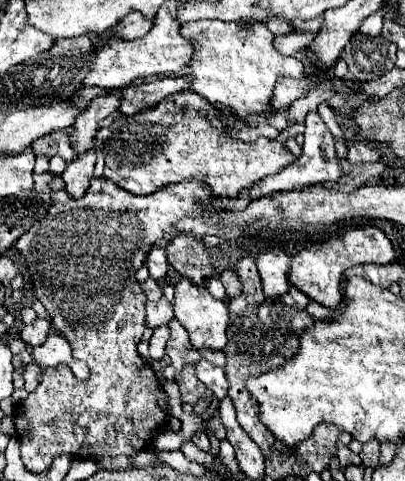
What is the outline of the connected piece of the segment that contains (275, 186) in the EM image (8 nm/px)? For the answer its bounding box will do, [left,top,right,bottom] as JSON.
[215,113,343,209]

